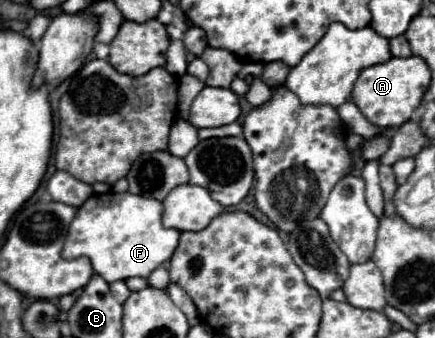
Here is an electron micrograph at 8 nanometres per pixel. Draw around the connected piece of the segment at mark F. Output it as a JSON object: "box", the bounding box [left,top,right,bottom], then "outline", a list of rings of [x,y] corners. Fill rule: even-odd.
{"box":[62,193,180,283],"outline":[[[100,193],[90,195],[76,211],[68,227],[62,249],[64,259],[88,257],[94,271],[108,283],[126,281],[130,277],[148,277],[156,267],[166,263],[176,245],[180,231],[162,225],[162,203],[132,193]]]}

